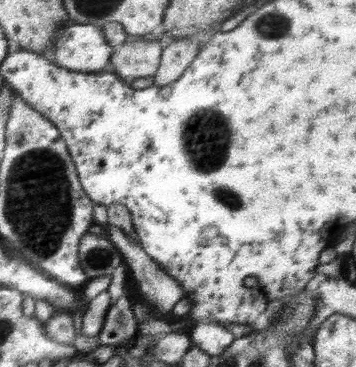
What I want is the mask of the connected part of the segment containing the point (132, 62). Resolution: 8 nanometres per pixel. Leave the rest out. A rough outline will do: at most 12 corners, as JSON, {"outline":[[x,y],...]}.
{"outline":[[155,31],[115,49],[109,69],[125,83],[153,76],[166,44]]}

